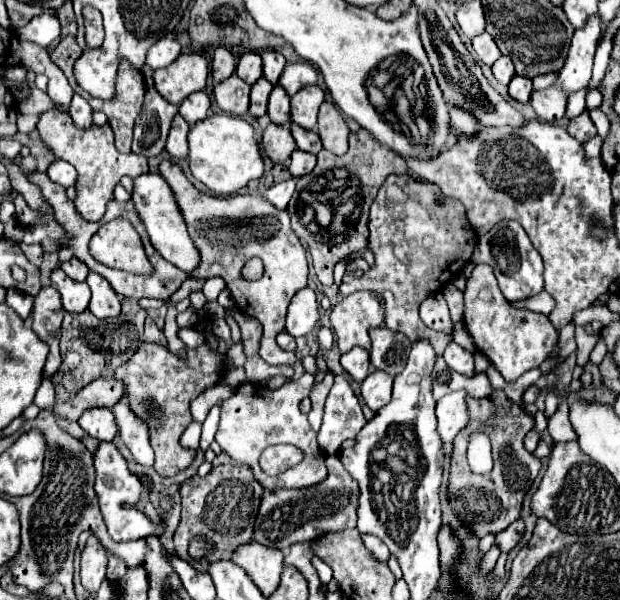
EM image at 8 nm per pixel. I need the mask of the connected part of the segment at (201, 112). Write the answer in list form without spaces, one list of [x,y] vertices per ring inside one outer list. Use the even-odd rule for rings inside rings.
[[[205,91],[191,93],[181,105],[181,117],[191,125],[189,131],[189,169],[197,181],[201,181],[209,191],[217,195],[233,195],[247,185],[251,179],[263,175],[263,159],[259,145],[255,141],[253,127],[233,115],[209,115],[209,97]],[[203,119],[203,121],[201,121]],[[199,121],[199,123],[197,123]]]

